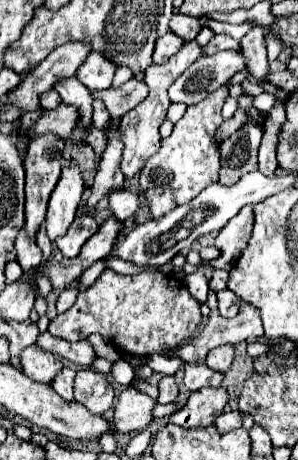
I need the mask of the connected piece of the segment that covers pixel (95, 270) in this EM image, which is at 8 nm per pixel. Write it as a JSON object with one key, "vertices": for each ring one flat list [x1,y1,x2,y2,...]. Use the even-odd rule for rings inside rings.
{"vertices":[[101,259,101,261,97,261,95,265,91,265,81,277,79,277,79,289,85,289,85,287,89,287,99,275,101,275,101,271,105,269,105,259]]}

